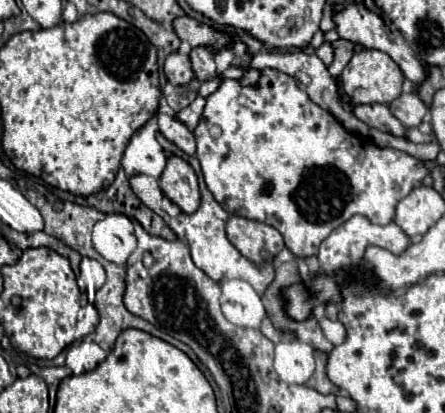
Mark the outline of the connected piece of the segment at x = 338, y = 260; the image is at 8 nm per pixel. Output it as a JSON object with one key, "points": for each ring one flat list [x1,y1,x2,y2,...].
{"points":[[354,215,352,219,348,219,346,223,342,223,338,229,334,229,322,241,320,251,318,251,318,259,320,259,322,271,334,273,334,271,338,271,342,267,352,267,352,265,360,263,362,255,364,255,364,249,368,245,378,245,378,247,384,247,384,249,388,249,392,253,400,253,400,251,404,251,410,245,410,239,408,239,408,235,404,235,404,231,396,223,376,225,376,223,368,221,364,215]]}

